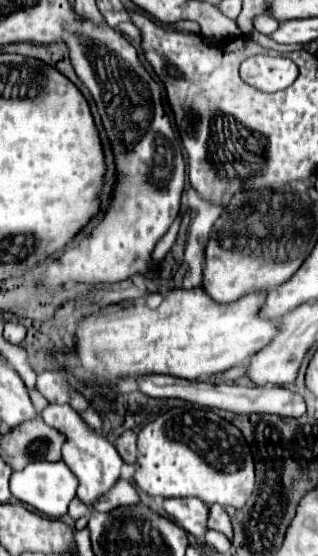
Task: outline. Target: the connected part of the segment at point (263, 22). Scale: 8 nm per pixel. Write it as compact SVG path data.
M256 16L254 18L254 28L258 32L262 32L262 34L270 34L270 32L274 32L278 28L278 20L274 20L270 16Z

